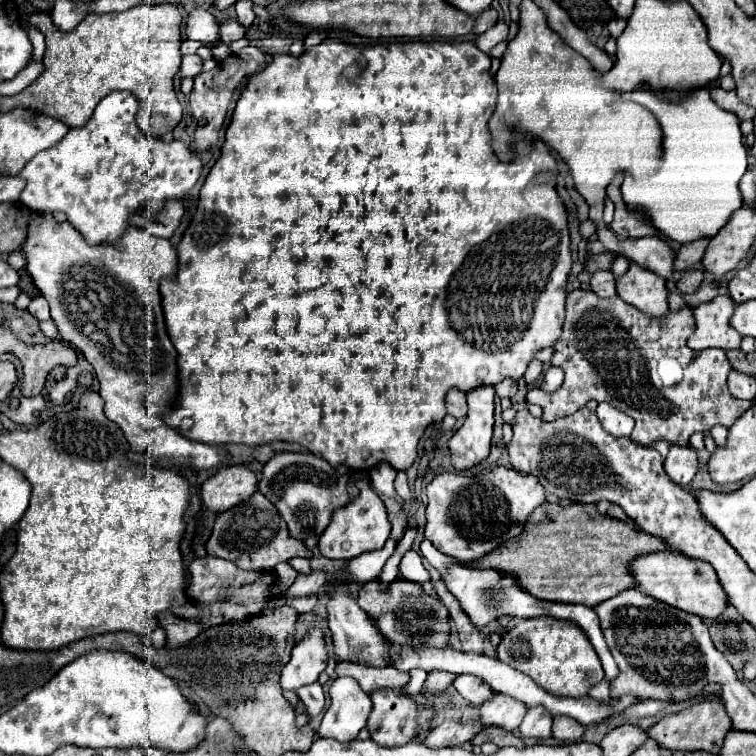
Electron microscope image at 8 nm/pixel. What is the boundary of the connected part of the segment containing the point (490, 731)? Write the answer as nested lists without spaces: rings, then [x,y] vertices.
[[[485,727],[475,739],[473,739],[473,745],[481,745],[485,741],[493,741],[497,745],[503,745],[505,743],[505,733],[497,727]]]

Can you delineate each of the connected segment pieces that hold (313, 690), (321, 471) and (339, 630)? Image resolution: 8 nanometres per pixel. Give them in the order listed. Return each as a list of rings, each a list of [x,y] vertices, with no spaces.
[[[319,683],[313,685],[305,685],[297,691],[299,701],[305,705],[305,713],[309,717],[317,717],[323,711],[325,705],[325,695],[323,695],[323,687]]]
[[[277,453],[263,467],[259,491],[277,507],[291,537],[305,541],[307,537],[321,537],[331,523],[333,511],[349,503],[349,481],[349,475],[339,475],[325,459],[311,453]]]
[[[347,585],[333,587],[333,599],[327,605],[329,613],[329,629],[333,641],[333,657],[337,663],[351,661],[369,667],[391,667],[391,653],[389,653],[389,639],[381,633],[377,623],[347,595]]]

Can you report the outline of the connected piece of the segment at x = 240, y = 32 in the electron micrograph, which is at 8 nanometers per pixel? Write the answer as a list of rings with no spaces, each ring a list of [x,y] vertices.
[[[225,21],[221,23],[221,41],[231,43],[235,39],[243,39],[245,27],[239,21]]]

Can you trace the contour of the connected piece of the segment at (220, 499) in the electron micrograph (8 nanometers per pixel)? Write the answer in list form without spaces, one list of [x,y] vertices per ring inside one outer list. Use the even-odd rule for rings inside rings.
[[[223,465],[201,487],[203,503],[221,513],[249,499],[257,491],[257,477],[247,465]]]

